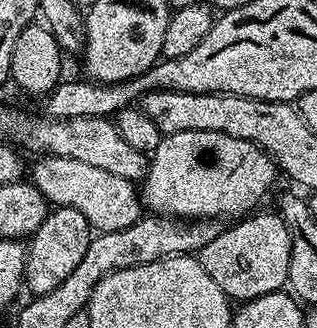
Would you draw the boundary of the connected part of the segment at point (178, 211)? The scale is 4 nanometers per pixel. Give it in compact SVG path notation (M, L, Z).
M176 131L175 133L165 134L161 140L162 142L154 149L154 157L152 153L149 158L146 176L140 185L140 196L145 208L151 214L177 217L179 219L238 219L251 211L257 210L261 206L258 204L261 203L262 196L274 185L274 173L276 174L274 159L267 155L260 146L248 139L236 139L232 135L224 135L220 131Z

